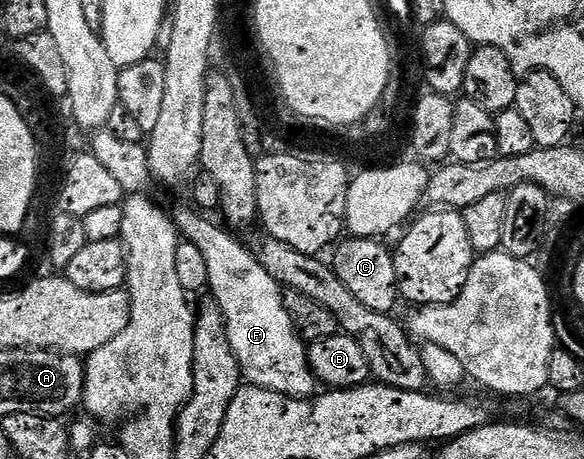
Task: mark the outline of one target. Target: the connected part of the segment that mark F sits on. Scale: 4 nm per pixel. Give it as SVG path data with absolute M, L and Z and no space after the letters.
M196 206L181 207L172 212L173 221L177 225L180 238L194 243L203 253L203 259L207 261L207 277L209 278L208 290L213 291L212 299L220 308L225 317L225 328L231 341L231 347L237 360L241 362L241 373L246 384L271 389L275 393L290 395L292 399L312 399L318 394L319 384L309 367L309 352L306 340L294 327L291 317L285 308L285 297L280 283L255 261L255 257L249 251L244 242L240 243L233 234L224 226L216 227L211 218L206 217Z

